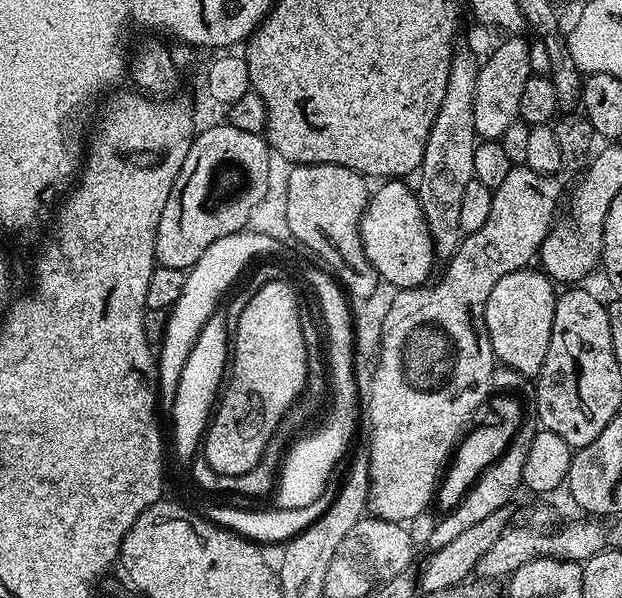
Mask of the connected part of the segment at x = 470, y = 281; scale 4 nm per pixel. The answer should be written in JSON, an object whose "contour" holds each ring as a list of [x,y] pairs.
{"contour":[[[526,165],[512,166],[509,174],[505,175],[504,182],[493,191],[493,206],[492,210],[489,211],[488,222],[479,231],[464,236],[457,252],[446,264],[445,269],[447,271],[443,277],[435,283],[424,283],[417,288],[396,290],[387,309],[385,308],[382,312],[380,357],[373,365],[375,374],[371,377],[371,394],[368,397],[366,394],[365,397],[365,417],[371,420],[371,447],[369,447],[371,458],[371,493],[369,509],[375,517],[398,523],[410,523],[414,517],[428,512],[432,508],[433,502],[436,500],[436,490],[439,488],[444,473],[447,472],[456,446],[463,440],[469,426],[475,421],[473,420],[475,412],[482,407],[487,393],[490,394],[492,392],[491,376],[495,373],[497,362],[495,353],[492,351],[492,345],[489,343],[488,329],[485,327],[485,305],[488,303],[489,294],[493,291],[493,287],[497,285],[498,280],[505,275],[512,274],[515,270],[526,268],[538,256],[539,249],[550,233],[555,219],[555,214],[553,215],[553,213],[561,193],[561,185],[557,180],[559,179],[556,176],[539,174],[539,172],[531,170]]]}

